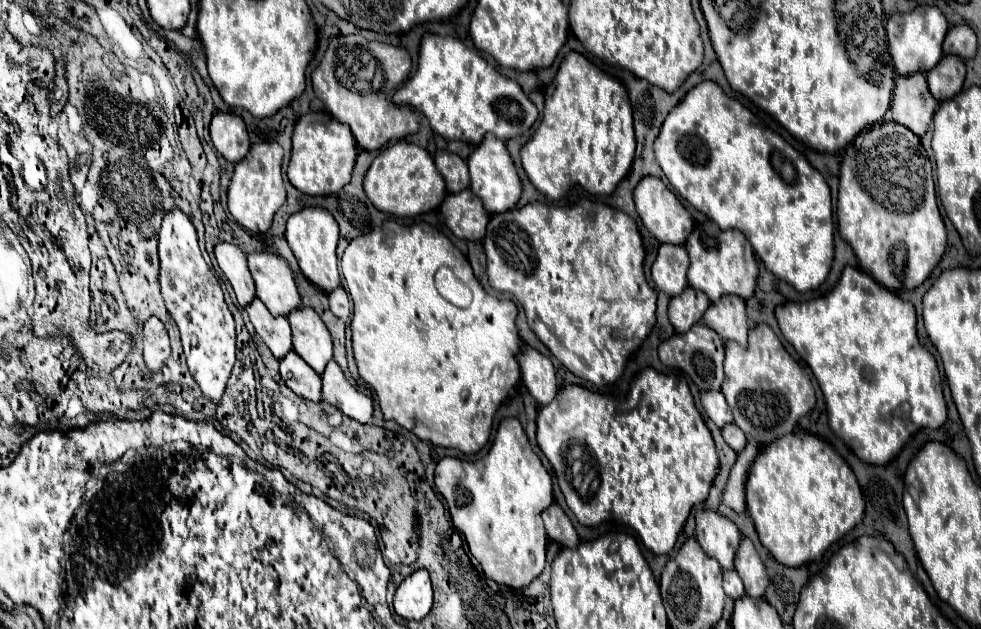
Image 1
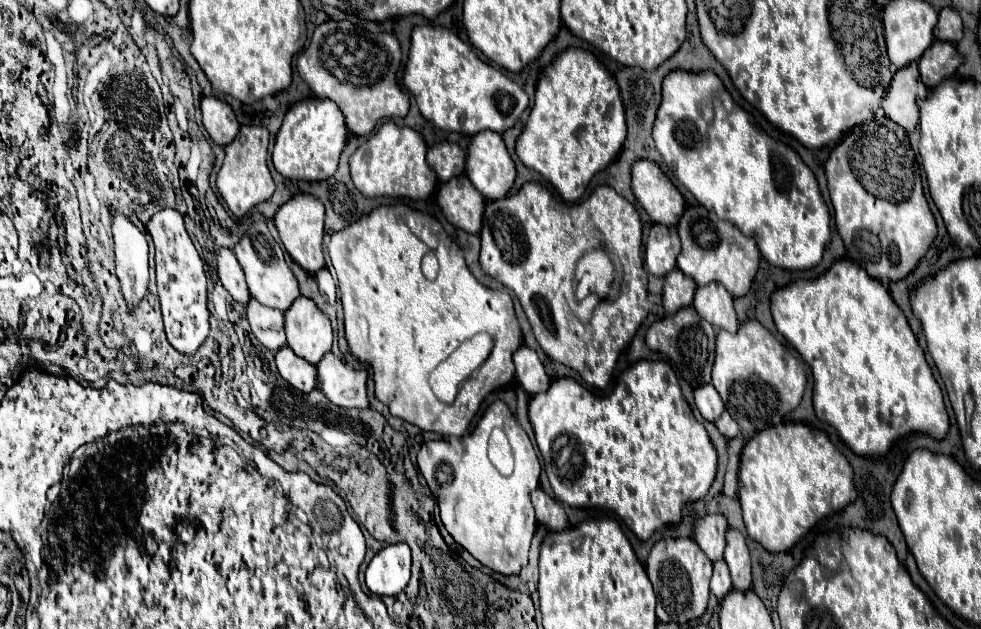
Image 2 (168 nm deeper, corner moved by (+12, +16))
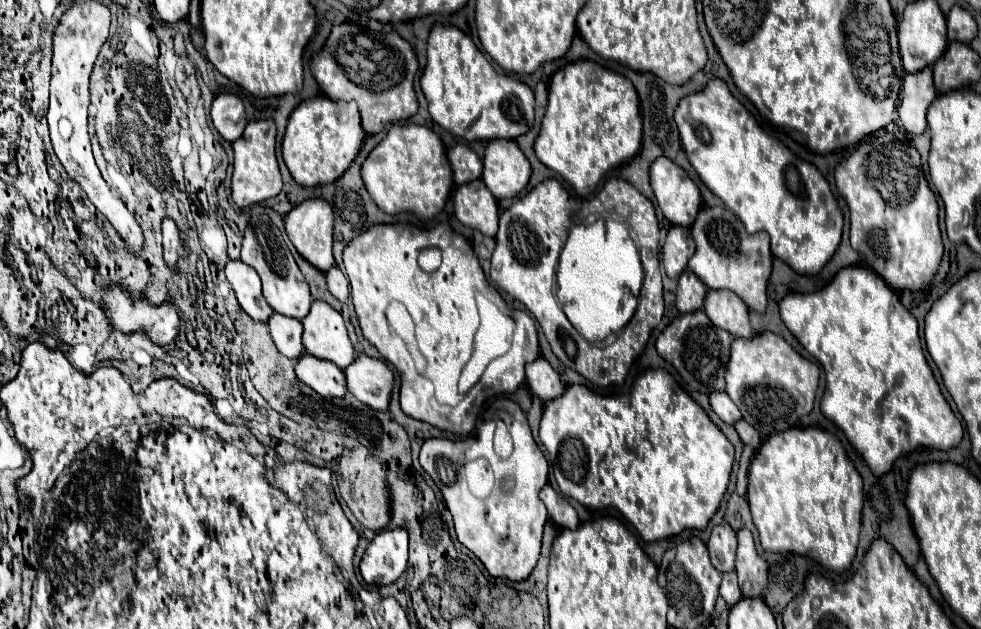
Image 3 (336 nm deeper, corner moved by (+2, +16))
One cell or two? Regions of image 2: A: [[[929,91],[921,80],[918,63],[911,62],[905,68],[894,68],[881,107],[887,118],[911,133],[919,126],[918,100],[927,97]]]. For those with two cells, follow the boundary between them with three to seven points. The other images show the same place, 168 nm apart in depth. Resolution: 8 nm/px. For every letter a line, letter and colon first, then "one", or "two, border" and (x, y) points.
A: one

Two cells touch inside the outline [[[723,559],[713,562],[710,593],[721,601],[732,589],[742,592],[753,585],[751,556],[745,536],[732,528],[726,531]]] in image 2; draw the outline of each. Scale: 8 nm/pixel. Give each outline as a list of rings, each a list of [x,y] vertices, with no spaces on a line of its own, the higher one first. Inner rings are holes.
[[[732,528],[726,531],[725,540],[723,559],[729,568],[733,589],[742,592],[750,590],[753,585],[753,571],[747,540],[739,530]]]
[[[724,559],[713,562],[713,573],[709,584],[710,593],[721,601],[733,589],[729,568]]]

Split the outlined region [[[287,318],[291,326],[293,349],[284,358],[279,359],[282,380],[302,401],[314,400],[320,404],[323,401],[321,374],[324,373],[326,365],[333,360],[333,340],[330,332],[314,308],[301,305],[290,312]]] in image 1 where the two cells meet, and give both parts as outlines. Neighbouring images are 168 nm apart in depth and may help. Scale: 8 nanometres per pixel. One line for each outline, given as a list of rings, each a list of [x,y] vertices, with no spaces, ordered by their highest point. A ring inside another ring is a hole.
[[[301,305],[288,315],[293,349],[315,372],[324,373],[333,360],[333,340],[320,315],[314,308]]]
[[[294,349],[290,350],[284,358],[279,359],[280,374],[286,386],[293,390],[302,401],[314,400],[322,403],[321,375],[315,372]]]

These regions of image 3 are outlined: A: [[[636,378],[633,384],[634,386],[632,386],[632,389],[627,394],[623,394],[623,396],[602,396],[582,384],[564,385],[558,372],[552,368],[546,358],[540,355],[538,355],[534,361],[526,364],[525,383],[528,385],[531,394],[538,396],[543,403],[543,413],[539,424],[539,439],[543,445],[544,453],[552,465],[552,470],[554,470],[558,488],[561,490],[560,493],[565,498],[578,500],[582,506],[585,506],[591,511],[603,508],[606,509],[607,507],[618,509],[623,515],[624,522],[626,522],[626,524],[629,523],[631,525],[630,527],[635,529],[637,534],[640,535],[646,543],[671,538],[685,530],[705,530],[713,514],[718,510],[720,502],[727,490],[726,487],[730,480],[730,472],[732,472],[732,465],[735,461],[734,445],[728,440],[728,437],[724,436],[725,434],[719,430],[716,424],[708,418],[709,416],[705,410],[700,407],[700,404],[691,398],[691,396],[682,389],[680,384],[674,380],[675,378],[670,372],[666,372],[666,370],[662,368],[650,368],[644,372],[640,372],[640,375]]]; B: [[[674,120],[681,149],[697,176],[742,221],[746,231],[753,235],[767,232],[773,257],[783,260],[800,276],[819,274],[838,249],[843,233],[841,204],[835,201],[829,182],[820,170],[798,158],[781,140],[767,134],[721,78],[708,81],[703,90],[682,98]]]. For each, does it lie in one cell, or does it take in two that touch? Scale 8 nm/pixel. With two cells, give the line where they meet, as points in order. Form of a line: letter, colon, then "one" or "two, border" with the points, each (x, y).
A: two, border (566, 386), (558, 397), (543, 403)
B: one

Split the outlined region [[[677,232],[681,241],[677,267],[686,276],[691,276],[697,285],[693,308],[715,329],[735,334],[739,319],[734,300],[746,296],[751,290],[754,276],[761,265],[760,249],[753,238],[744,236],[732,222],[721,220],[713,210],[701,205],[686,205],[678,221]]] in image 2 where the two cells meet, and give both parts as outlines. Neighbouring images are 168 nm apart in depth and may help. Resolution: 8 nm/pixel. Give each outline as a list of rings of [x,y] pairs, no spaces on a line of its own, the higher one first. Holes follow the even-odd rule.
[[[686,205],[677,232],[681,241],[677,267],[686,276],[691,276],[697,287],[719,282],[734,300],[749,293],[762,258],[753,238],[744,236],[732,222],[721,220],[713,210],[701,205]]]
[[[710,282],[707,286],[697,287],[693,308],[715,329],[735,334],[739,328],[733,296],[719,282]]]

